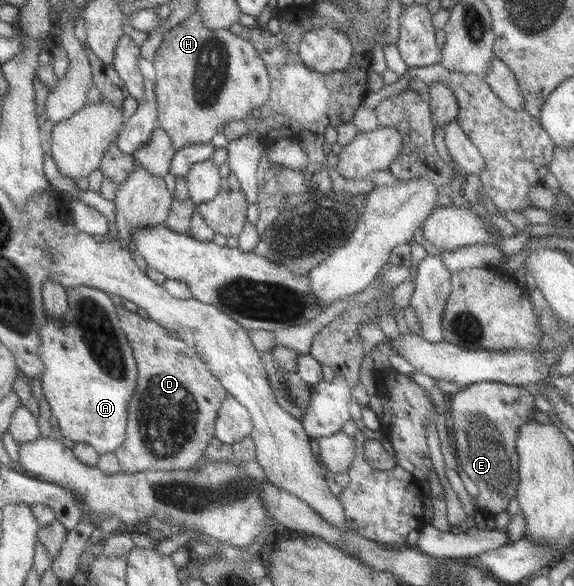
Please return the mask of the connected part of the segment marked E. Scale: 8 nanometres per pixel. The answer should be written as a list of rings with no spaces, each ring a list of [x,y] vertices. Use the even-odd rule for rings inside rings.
[[[479,382],[467,387],[459,388],[458,392],[451,394],[451,434],[454,434],[453,439],[453,448],[455,452],[455,458],[458,460],[458,467],[460,470],[461,480],[465,485],[465,489],[469,492],[471,498],[473,498],[473,504],[477,506],[477,511],[484,513],[485,516],[493,518],[499,512],[504,512],[507,508],[509,500],[514,498],[515,491],[518,483],[518,460],[517,455],[515,454],[514,442],[517,436],[518,428],[527,424],[527,422],[533,422],[533,410],[535,410],[535,405],[533,404],[533,397],[531,396],[530,389],[517,387],[517,386],[508,386],[506,383],[497,383],[497,382]]]

